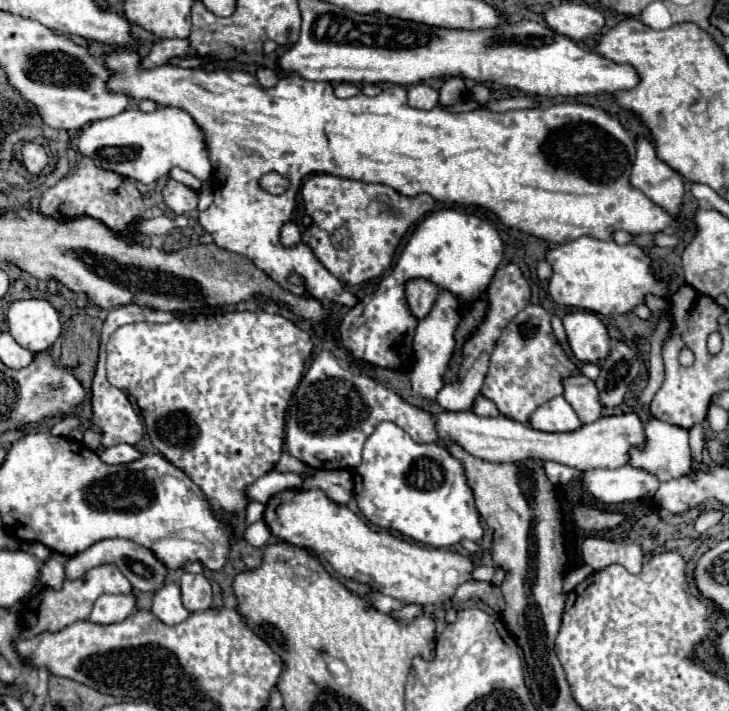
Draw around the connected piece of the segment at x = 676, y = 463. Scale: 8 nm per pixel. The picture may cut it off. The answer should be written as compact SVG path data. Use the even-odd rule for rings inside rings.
M650 419L644 427L644 443L642 445L634 445L628 449L628 465L632 465L634 469L644 469L652 475L658 477L658 481L670 481L670 479L678 479L684 477L690 467L692 467L692 455L690 455L690 445L688 445L688 431L678 427L678 425L670 425L664 423L660 419Z

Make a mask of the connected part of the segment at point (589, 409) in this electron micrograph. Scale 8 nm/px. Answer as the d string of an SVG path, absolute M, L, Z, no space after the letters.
M576 369L576 373L562 383L564 399L572 405L578 419L582 423L594 423L604 411L602 403L598 401L598 389L594 389L594 381L584 377L582 371Z

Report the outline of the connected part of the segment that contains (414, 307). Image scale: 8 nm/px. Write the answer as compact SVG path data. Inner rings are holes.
M412 279L406 285L406 299L408 299L410 311L418 319L424 319L430 313L436 297L438 297L438 287L432 281Z

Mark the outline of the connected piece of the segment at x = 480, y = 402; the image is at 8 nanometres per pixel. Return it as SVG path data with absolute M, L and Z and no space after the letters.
M480 395L480 397L474 401L474 405L472 405L472 413L480 415L480 417L498 417L498 415L500 415L496 403L490 401L490 399L484 397L484 395Z

